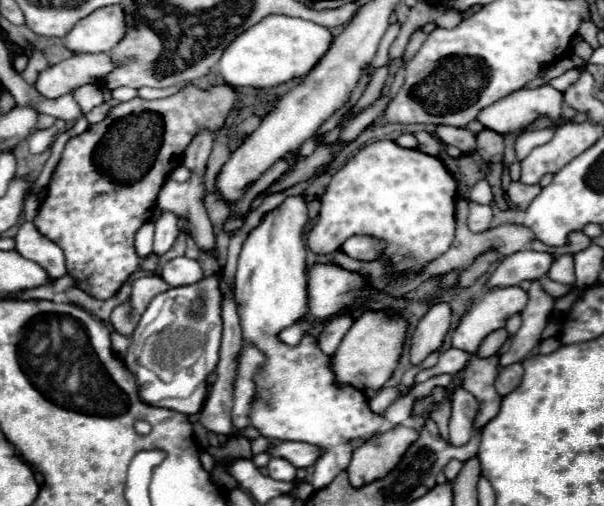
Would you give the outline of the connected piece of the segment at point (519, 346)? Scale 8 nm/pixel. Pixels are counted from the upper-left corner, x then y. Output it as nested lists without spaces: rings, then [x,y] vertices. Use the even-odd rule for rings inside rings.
[[[533,280],[529,288],[529,304],[521,312],[523,324],[517,332],[517,338],[513,338],[511,350],[499,358],[501,368],[521,362],[541,342],[541,332],[549,322],[553,306],[555,306],[555,298],[543,290],[541,280]]]

